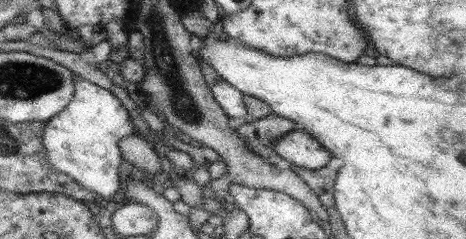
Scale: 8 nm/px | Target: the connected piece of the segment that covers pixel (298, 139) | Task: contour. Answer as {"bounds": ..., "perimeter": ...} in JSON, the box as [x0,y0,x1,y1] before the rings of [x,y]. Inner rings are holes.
{"bounds":[272,128,331,170],"perimeter":[[[294,128],[272,144],[276,155],[293,166],[306,170],[319,170],[326,166],[331,156],[305,130]]]}

